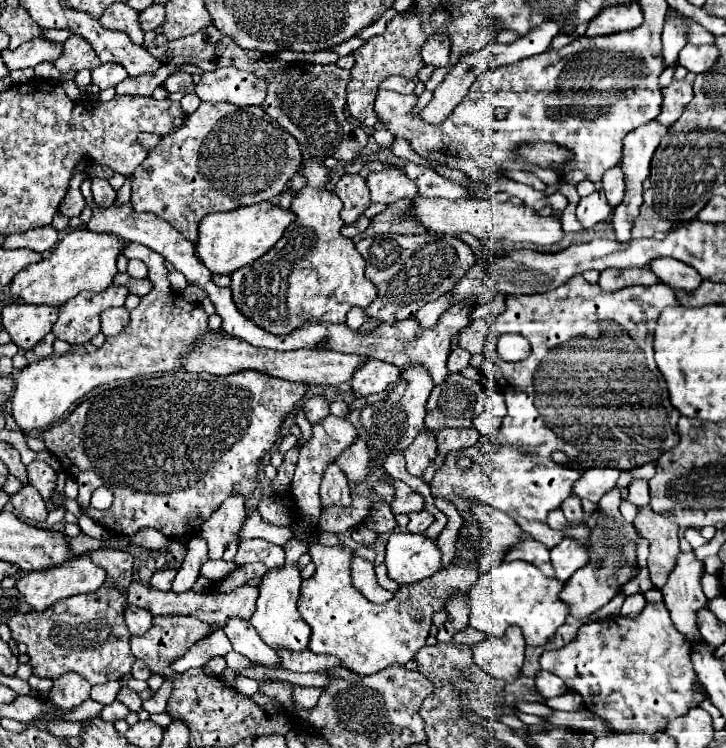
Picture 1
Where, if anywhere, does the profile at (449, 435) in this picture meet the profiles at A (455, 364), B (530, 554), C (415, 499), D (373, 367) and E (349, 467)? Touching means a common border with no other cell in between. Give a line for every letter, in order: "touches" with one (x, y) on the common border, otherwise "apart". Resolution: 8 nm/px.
A: apart
B: apart
C: apart
D: apart
E: apart

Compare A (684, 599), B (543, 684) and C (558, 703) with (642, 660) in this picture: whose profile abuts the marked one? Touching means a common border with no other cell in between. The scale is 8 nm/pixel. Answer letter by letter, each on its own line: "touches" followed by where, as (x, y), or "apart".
A: touches (675, 626)
B: touches (557, 677)
C: touches (579, 695)

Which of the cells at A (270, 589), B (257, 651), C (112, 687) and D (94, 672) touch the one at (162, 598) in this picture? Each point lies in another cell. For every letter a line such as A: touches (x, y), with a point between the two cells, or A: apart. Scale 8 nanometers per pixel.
A: touches (255, 602)
B: touches (237, 617)
C: apart
D: touches (127, 591)

